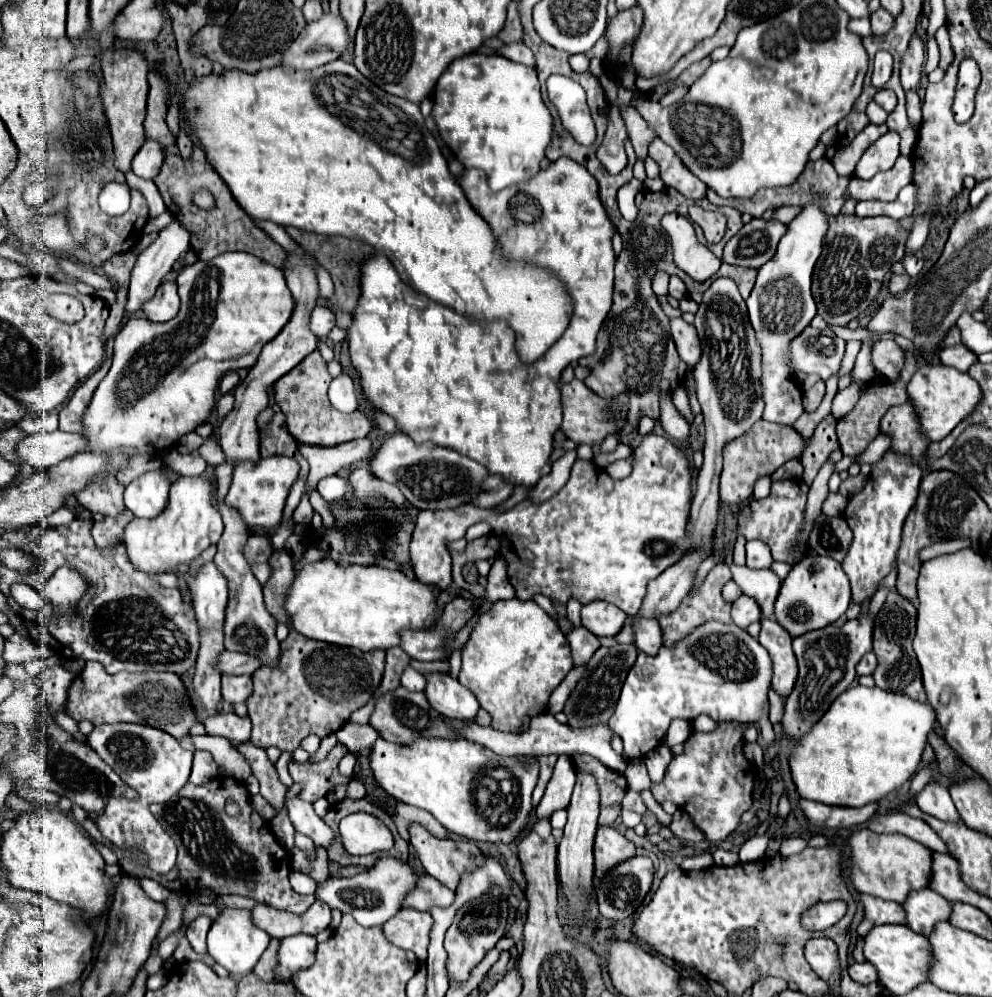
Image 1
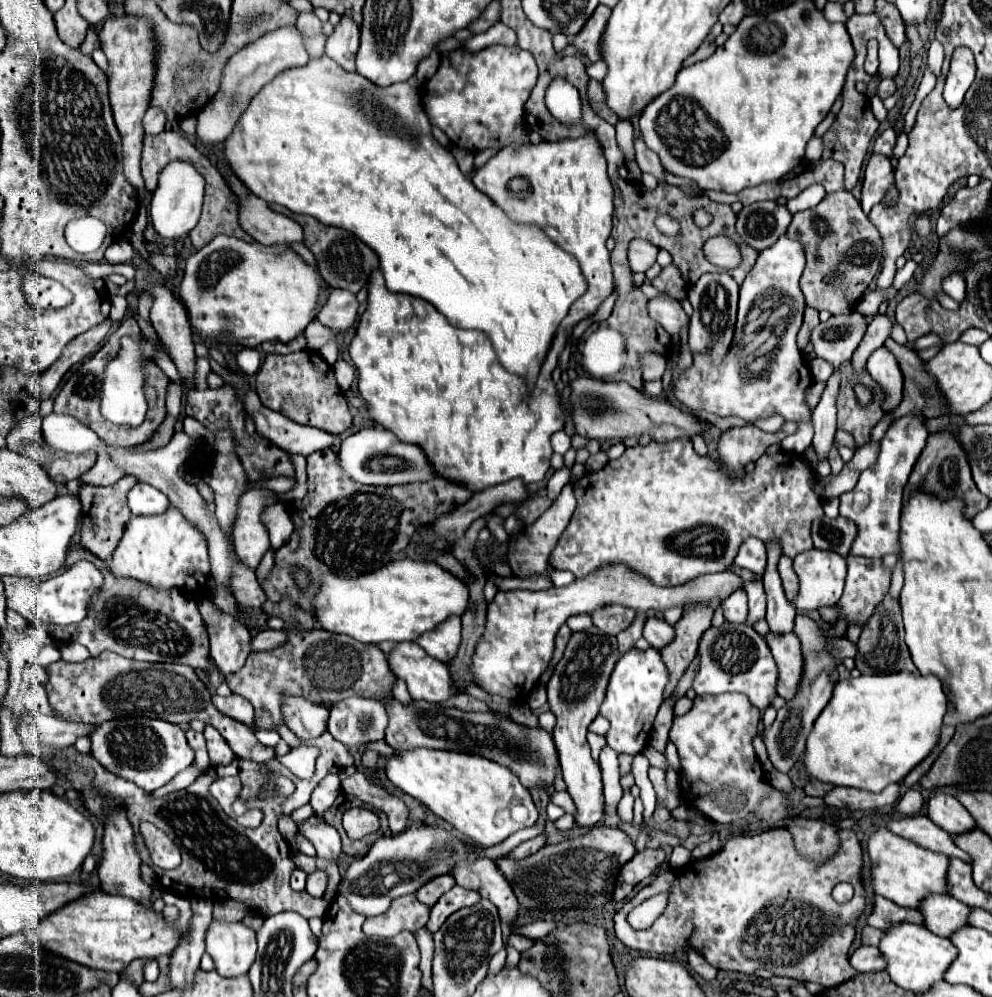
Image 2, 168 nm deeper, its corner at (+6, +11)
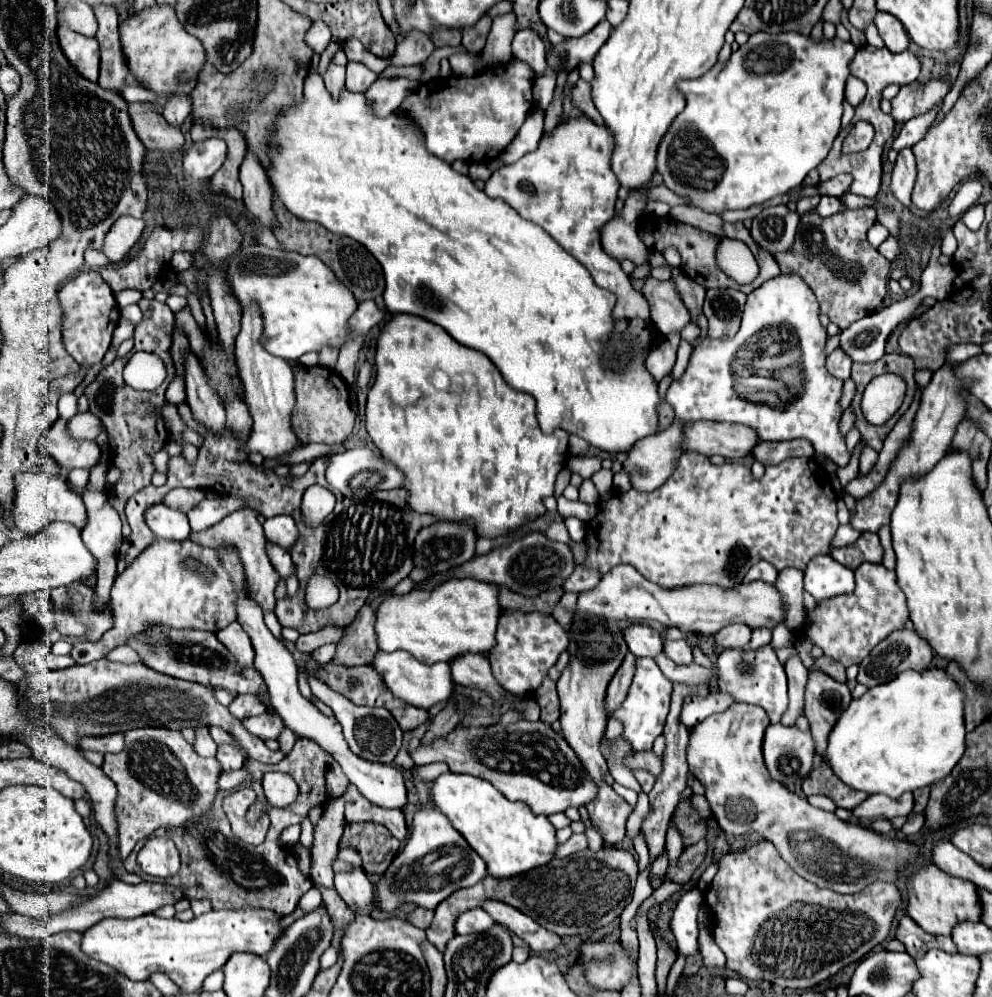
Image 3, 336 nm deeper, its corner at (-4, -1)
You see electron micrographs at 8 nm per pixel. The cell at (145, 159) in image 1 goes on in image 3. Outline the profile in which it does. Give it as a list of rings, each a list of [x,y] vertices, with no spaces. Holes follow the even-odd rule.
[[[177,95],[175,99],[171,99],[171,103],[163,109],[163,117],[169,125],[175,125],[179,127],[187,115],[191,113],[191,99],[189,95]]]

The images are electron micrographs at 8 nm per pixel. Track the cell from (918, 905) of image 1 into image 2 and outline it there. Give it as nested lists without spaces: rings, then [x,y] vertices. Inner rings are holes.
[[[929,895],[919,911],[925,915],[925,927],[939,937],[951,937],[961,927],[969,925],[969,907],[951,895]]]

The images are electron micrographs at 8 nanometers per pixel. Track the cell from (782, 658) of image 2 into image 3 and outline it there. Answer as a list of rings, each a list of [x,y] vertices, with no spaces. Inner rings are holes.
[[[809,669],[803,715],[809,719],[819,755],[823,755],[823,747],[827,747],[827,735],[835,725],[837,717],[847,709],[849,701],[851,691],[845,683],[831,679],[819,669]]]

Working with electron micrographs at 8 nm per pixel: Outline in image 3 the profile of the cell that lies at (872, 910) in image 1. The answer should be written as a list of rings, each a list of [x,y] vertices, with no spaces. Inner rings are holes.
[[[901,917],[899,925],[897,925],[897,931],[895,931],[895,939],[899,939],[905,947],[907,947],[907,953],[911,957],[921,957],[925,955],[925,951],[929,949],[941,949],[941,951],[947,951],[947,953],[957,953],[955,951],[955,945],[951,943],[951,937],[945,937],[945,935],[931,935],[931,933],[925,933],[919,925],[913,923],[911,917]]]

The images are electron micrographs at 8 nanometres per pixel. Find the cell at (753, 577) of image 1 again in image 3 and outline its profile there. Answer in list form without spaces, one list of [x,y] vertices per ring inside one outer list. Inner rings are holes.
[[[761,627],[761,629],[753,631],[749,647],[763,647],[763,645],[769,645],[769,643],[771,643],[771,629]]]

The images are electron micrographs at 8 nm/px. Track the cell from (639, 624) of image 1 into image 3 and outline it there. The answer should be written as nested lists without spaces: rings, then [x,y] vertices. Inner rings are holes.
[[[677,639],[677,641],[663,641],[663,651],[669,659],[673,659],[677,665],[691,665],[693,663],[693,655],[691,655],[691,647],[685,643],[685,639]]]

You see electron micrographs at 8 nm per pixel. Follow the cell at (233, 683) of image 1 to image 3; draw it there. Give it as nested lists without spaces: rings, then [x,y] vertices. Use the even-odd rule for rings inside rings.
[[[237,621],[231,623],[231,625],[227,625],[223,631],[219,631],[217,639],[229,649],[229,653],[237,659],[237,665],[241,669],[253,667],[255,651],[253,651],[251,639],[249,639],[249,635],[243,631],[243,627]]]

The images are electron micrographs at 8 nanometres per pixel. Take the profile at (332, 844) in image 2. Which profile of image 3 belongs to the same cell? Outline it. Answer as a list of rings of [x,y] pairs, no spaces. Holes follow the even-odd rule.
[[[357,865],[351,871],[335,875],[335,889],[351,911],[369,913],[373,909],[373,885],[369,883],[365,871]]]

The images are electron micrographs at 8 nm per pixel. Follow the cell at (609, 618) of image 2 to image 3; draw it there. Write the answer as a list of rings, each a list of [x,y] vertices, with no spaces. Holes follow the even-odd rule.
[[[629,625],[623,629],[623,639],[629,647],[629,651],[637,657],[655,657],[657,653],[661,653],[663,649],[663,639],[661,635],[651,629],[649,625]]]

